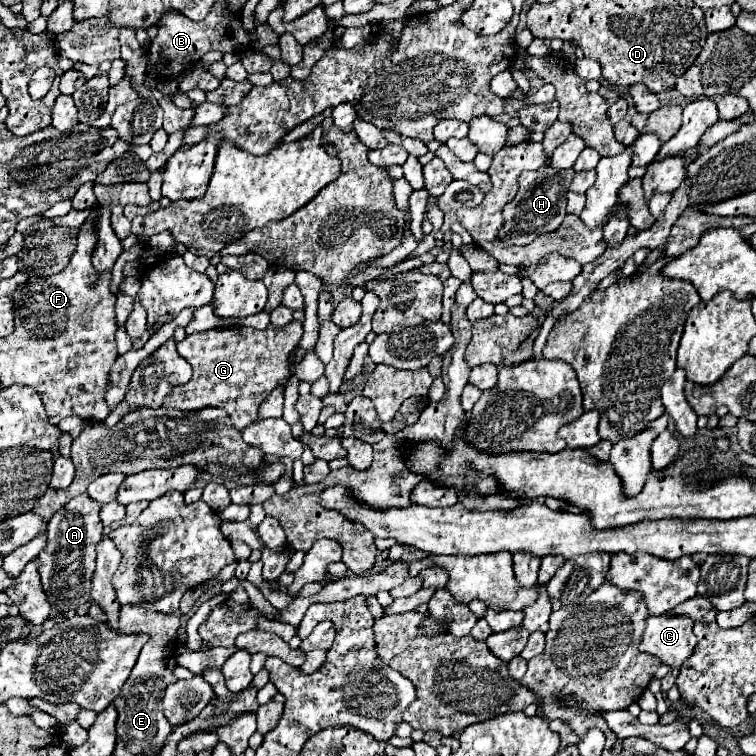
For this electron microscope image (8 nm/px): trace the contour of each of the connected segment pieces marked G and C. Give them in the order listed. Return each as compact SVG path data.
M291 320L287 326L267 326L265 330L251 330L245 326L225 326L225 328L213 328L207 332L191 334L183 342L177 344L179 356L183 356L193 366L193 378L185 384L175 388L167 398L165 406L179 408L179 410L199 410L205 406L215 406L227 410L227 414L233 420L233 426L237 430L243 430L247 424L257 420L257 408L277 386L285 384L291 376L289 370L289 358L291 352L297 348L301 340L301 322Z
M647 616L647 626L643 640L639 644L641 652L657 656L663 664L679 668L697 644L693 634L693 620L687 616Z

